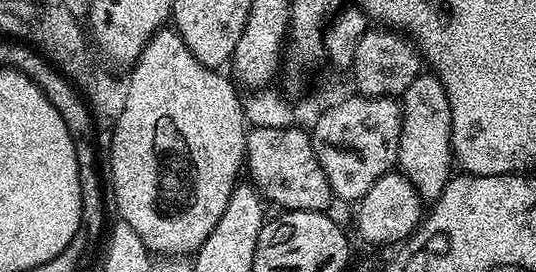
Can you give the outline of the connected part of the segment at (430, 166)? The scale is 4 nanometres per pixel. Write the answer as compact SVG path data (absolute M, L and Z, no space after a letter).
M433 72L419 73L412 83L400 95L402 107L402 130L400 131L400 147L398 148L397 168L416 187L423 202L434 203L441 198L442 192L452 180L450 168L455 168L454 148L450 138L452 127L452 111L450 100Z

